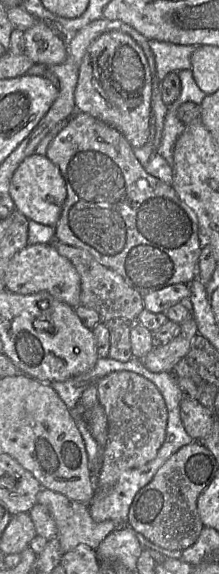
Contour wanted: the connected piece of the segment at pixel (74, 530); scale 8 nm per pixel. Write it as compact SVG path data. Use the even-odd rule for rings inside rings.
M48 489L39 491L37 503L46 506L54 518L63 554L81 544L95 550L109 534L126 525L113 520L96 522L90 514L89 504L71 500Z

